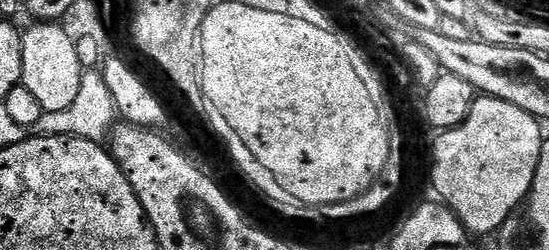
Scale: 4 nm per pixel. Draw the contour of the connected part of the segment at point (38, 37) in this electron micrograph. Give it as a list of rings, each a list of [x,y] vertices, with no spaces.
[[[35,24],[31,31],[28,29],[23,35],[23,51],[25,72],[22,86],[33,92],[45,112],[62,112],[69,108],[69,104],[73,104],[81,92],[85,71],[81,60],[77,60],[75,42],[68,38],[62,25]]]

